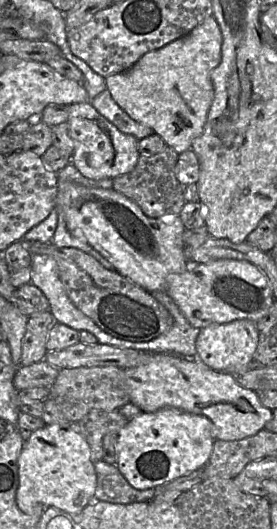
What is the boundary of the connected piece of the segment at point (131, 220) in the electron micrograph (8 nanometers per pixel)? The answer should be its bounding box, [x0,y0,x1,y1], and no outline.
[57,182,190,293]

